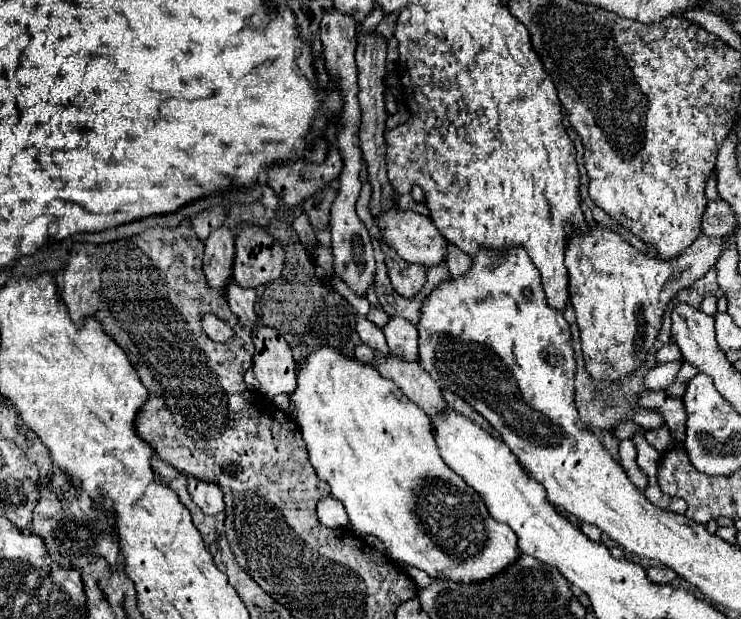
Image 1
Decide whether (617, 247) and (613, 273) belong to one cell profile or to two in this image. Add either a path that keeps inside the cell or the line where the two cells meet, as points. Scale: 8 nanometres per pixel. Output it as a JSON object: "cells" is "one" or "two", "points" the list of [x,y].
{"cells":"one","points":[[614,259]]}

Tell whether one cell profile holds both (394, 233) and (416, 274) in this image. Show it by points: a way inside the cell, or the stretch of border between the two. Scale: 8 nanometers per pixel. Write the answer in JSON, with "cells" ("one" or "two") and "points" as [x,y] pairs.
{"cells":"two","points":[[377,232],[380,232],[385,239],[386,245],[393,249],[400,256],[400,259],[409,264],[425,265],[427,269]]}

